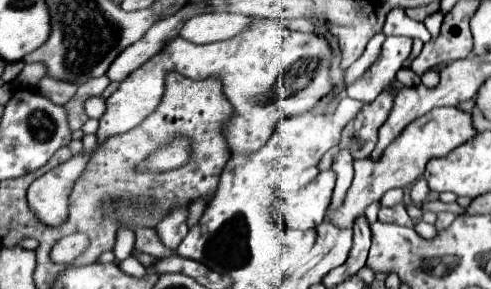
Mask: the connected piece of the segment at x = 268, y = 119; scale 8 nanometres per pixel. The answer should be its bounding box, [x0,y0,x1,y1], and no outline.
[97,19,333,155]

